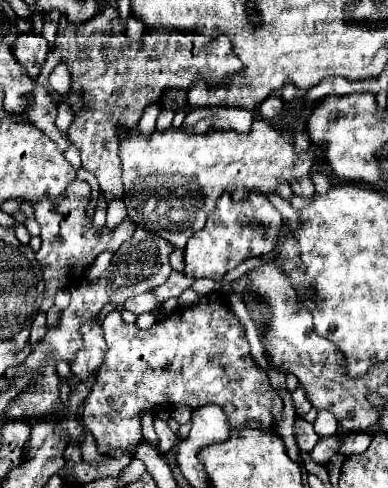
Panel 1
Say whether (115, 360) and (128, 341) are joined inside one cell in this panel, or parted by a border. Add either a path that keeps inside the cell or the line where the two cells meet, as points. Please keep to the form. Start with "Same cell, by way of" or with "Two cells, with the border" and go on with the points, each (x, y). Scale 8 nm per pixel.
Same cell, by way of (117, 350)

